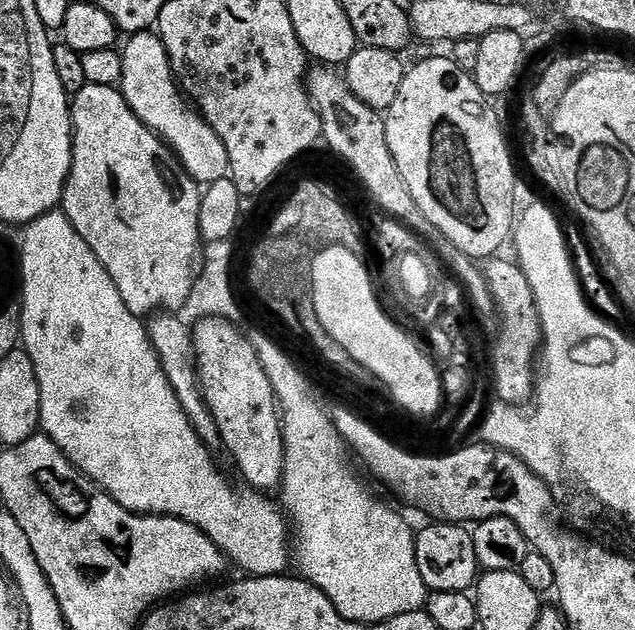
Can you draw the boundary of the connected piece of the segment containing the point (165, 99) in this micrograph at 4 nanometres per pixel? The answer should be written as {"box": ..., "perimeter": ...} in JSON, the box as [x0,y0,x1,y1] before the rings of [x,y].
{"box":[120,32,230,184],"perimeter":[[[143,32],[129,35],[125,42],[120,50],[124,60],[120,89],[134,115],[173,150],[195,182],[209,184],[227,177],[230,173],[228,148],[224,148],[220,136],[212,132],[209,124],[182,93],[162,39],[157,33]]]}

